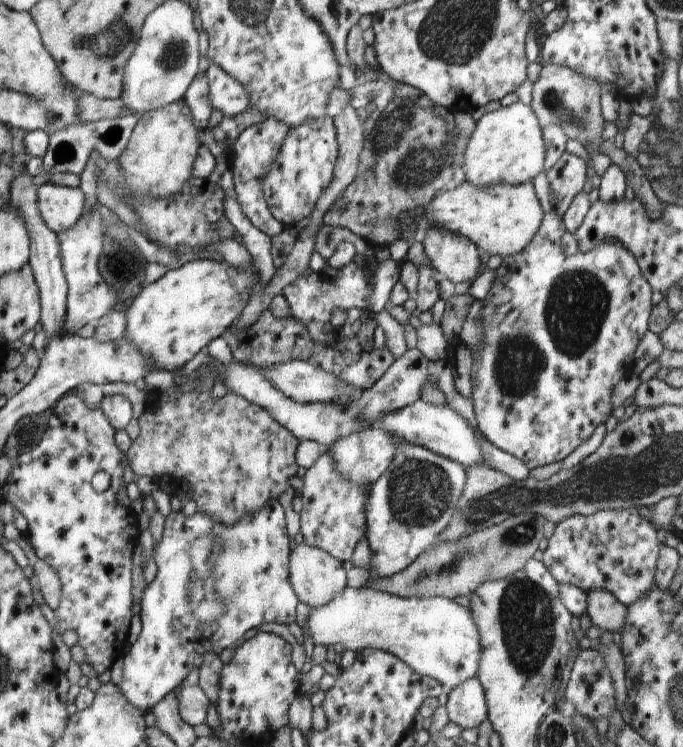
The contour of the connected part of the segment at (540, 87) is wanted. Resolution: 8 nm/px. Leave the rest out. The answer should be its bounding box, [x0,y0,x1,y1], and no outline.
[530,63,605,154]

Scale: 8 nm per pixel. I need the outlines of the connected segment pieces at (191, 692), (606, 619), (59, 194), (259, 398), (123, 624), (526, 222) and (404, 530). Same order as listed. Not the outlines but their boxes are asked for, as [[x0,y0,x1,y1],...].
[[178,685,208,728],[586,589,627,633],[37,182,85,234],[224,347,477,449],[4,392,140,674],[423,181,543,257],[365,443,466,577]]

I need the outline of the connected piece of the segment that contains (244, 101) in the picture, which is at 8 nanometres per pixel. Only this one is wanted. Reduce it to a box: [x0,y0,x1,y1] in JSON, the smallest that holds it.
[205,63,251,117]

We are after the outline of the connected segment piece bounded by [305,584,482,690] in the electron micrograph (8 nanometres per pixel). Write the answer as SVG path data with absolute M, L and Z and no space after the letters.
M346 586L318 608L311 608L305 627L315 645L344 644L346 650L363 651L380 649L404 661L420 676L436 679L442 688L452 690L467 678L476 676L481 653L479 632L468 607L458 605L444 597L401 597L372 586L354 588Z

